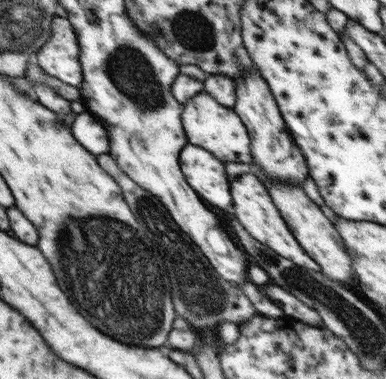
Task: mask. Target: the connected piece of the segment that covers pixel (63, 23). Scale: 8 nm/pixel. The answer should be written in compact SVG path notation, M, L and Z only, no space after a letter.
M56 17L51 26L49 40L35 53L34 61L48 75L79 88L84 83L84 71L79 60L76 32L68 18Z

